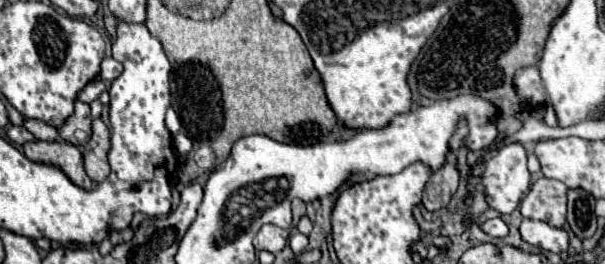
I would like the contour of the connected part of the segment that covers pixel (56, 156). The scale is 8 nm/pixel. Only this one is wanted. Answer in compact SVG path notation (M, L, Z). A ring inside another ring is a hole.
M31 141L31 143L25 143L23 149L31 161L43 161L43 163L53 163L53 165L61 167L75 185L79 185L83 189L93 187L93 181L87 177L87 173L83 169L81 151L75 145L65 143L65 141L53 141L53 143Z

